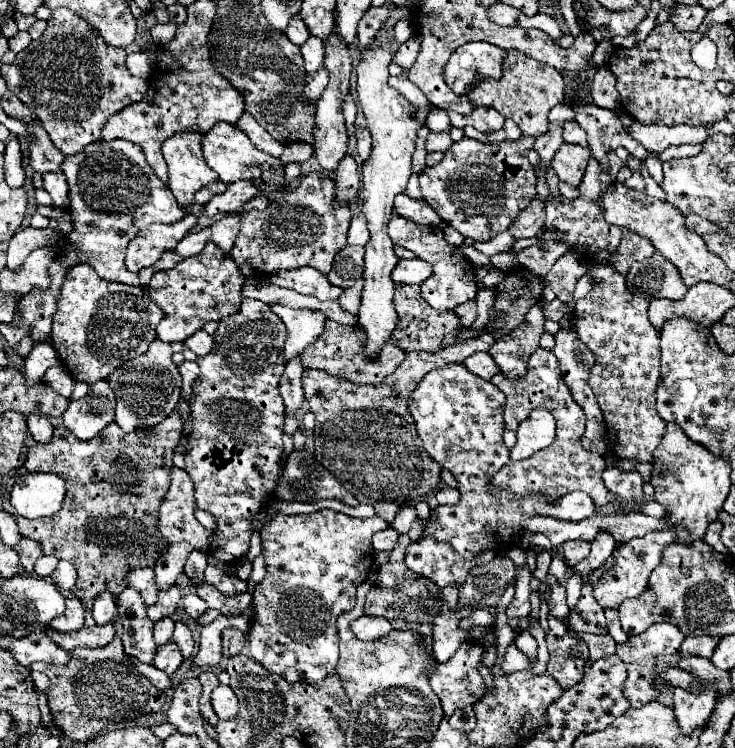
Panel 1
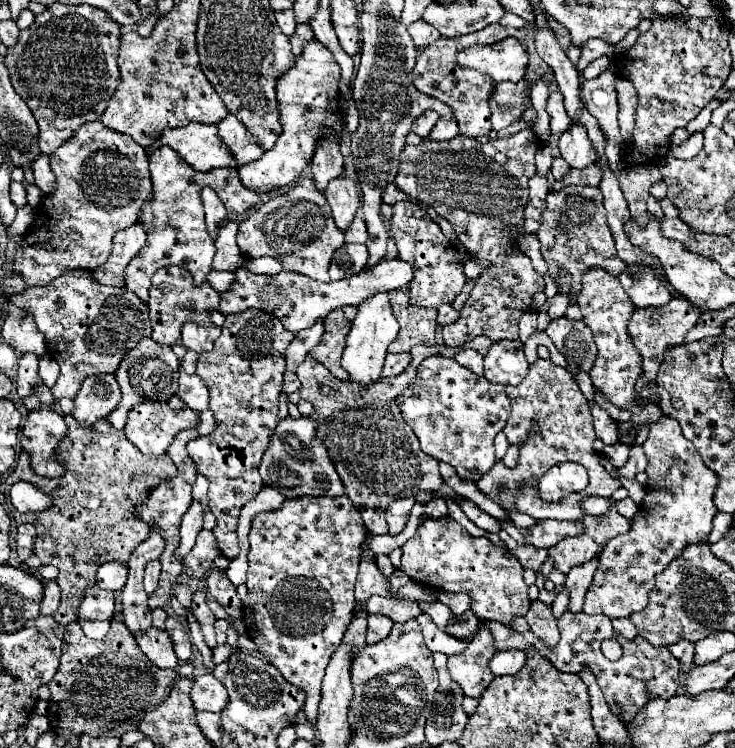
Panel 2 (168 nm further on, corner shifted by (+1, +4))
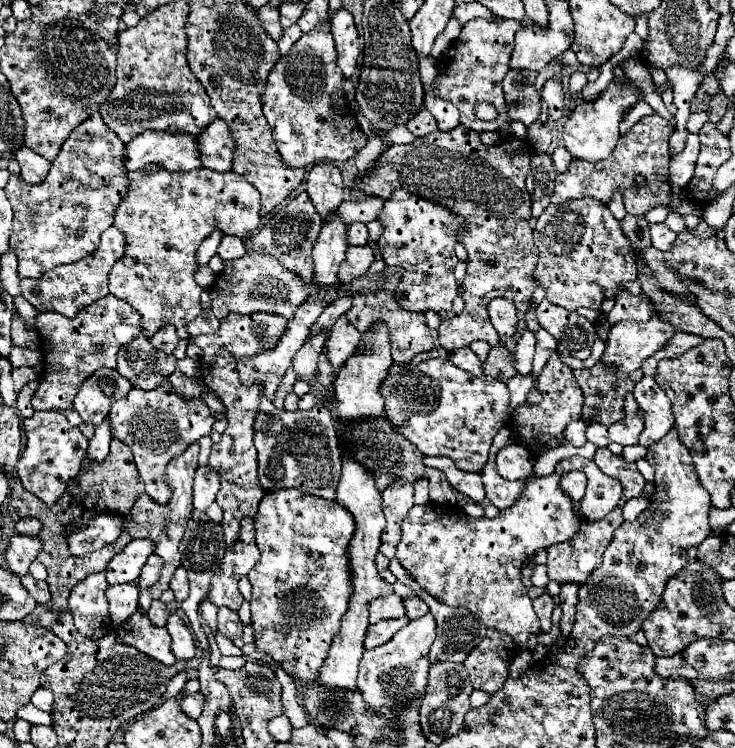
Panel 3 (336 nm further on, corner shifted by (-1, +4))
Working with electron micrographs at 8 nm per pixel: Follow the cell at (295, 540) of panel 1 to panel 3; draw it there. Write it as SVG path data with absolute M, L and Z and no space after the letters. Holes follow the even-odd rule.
M274 489L274 491L268 491L264 495L264 499L260 501L260 507L258 507L258 513L254 515L254 527L256 527L256 545L260 549L260 561L256 563L256 567L248 573L248 579L252 583L252 599L250 599L250 609L252 609L252 629L254 629L254 643L260 651L268 653L270 657L274 657L292 677L296 683L300 685L312 685L316 683L318 675L320 675L320 669L328 657L328 649L330 649L330 643L334 641L334 637L340 633L340 625L342 625L342 617L346 615L348 611L348 605L350 605L350 599L352 599L352 565L350 565L350 557L348 557L348 547L350 547L350 539L354 537L354 531L356 531L356 523L354 523L354 517L352 513L340 505L338 501L328 501L328 499L322 499L322 497L314 497L314 495L306 495L302 491L296 491L296 489Z

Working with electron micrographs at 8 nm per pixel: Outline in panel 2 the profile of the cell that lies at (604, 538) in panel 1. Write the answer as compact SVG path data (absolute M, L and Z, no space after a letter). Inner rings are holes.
M598 557L588 561L586 565L570 569L570 573L566 575L564 589L570 593L570 603L568 603L568 611L570 613L582 611L584 595L586 595L586 589L590 587L590 581L592 581L592 575L596 571L596 565L598 565Z

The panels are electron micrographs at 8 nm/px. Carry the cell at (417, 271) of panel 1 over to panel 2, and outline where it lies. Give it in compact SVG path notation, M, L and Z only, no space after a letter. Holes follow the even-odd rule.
M400 259L382 261L378 265L362 269L362 273L358 273L354 277L330 281L330 283L314 281L306 275L290 273L290 271L282 271L276 275L254 275L246 267L238 267L234 271L234 275L236 275L236 279L234 279L232 287L226 293L220 293L218 309L222 315L240 313L246 309L262 309L262 311L276 315L288 331L298 333L304 327L312 327L316 323L316 319L326 317L334 307L360 305L362 301L366 301L372 295L392 291L392 289L406 285L412 279L412 265L406 261L400 261Z

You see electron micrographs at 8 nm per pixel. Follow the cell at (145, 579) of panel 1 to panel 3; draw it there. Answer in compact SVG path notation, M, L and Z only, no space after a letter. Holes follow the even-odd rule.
M152 553L148 557L148 561L144 563L144 567L142 567L142 573L138 577L138 587L140 589L152 587L160 579L160 569L162 569L162 561L160 561L160 557L156 553Z

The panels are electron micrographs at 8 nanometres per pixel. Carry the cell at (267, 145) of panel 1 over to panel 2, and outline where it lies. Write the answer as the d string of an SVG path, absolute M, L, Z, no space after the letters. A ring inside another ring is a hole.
M226 115L216 127L222 143L230 149L230 153L234 153L234 161L238 161L236 167L242 167L264 155L264 151L254 141L254 135L250 135L250 131L242 127L234 115Z

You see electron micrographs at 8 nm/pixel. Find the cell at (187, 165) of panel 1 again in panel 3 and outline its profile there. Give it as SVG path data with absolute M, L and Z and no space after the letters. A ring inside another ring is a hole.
M148 165L146 169L130 173L128 197L116 209L114 225L128 237L128 249L124 259L112 267L108 287L114 297L128 301L140 315L144 325L144 335L152 337L162 325L176 325L178 337L188 339L186 325L202 311L200 293L202 287L196 283L194 273L198 271L196 251L200 243L212 233L214 225L220 225L226 235L246 237L260 223L260 193L244 177L234 171L216 173L212 169L194 169L188 173L168 171L160 165Z

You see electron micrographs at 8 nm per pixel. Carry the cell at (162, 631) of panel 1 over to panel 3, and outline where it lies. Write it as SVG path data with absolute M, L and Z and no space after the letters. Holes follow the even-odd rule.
M154 601L152 607L148 609L148 617L154 621L154 625L164 627L166 619L168 619L168 607L162 601Z

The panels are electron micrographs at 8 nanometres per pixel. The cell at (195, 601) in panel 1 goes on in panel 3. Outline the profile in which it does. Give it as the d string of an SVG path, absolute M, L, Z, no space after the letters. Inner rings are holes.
M180 567L170 579L170 589L176 595L176 601L184 601L188 597L188 573L184 567Z

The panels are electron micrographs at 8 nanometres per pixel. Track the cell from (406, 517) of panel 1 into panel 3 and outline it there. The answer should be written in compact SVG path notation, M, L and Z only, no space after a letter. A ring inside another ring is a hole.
M392 485L382 493L382 509L386 515L386 529L382 533L384 543L398 545L402 537L402 521L408 515L408 509L414 507L414 487L412 485Z

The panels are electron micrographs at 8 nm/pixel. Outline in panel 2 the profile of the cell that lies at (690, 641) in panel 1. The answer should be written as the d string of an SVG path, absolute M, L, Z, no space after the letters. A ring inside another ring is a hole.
M678 641L674 645L670 645L670 653L684 665L692 665L694 659L694 643L690 641Z

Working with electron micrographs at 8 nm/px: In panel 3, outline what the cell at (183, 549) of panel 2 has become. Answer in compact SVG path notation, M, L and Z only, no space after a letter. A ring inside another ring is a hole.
M198 467L194 475L194 509L206 511L214 503L218 487L220 487L220 481L216 473L208 467Z

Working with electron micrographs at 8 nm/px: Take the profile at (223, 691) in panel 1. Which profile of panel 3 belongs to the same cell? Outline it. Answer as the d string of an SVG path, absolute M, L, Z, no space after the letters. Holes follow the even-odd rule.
M198 691L198 693L186 695L186 697L182 699L182 709L184 709L184 713L188 713L188 717L198 719L198 715L202 713L204 703L206 703L206 697L204 697L204 695Z

